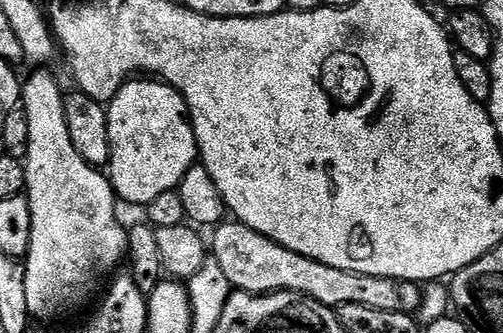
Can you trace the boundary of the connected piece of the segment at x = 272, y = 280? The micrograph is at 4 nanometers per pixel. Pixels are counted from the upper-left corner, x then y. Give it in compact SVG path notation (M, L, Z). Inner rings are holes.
M237 220L219 222L213 227L212 234L214 239L211 237L208 242L212 260L220 264L224 276L228 276L228 284L235 291L244 294L296 292L331 308L344 304L364 304L380 312L400 312L411 316L417 315L421 308L423 287L417 282L328 268L328 264L300 256L300 252L292 252L276 244L276 240Z

